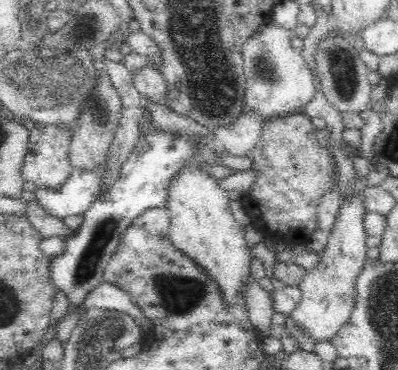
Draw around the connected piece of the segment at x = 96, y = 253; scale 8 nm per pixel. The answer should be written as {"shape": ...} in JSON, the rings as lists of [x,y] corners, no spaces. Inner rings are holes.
{"shape":[[[163,131],[149,134],[138,141],[131,156],[121,167],[115,184],[91,204],[82,215],[81,226],[65,238],[65,250],[57,256],[49,256],[49,281],[55,287],[55,294],[63,293],[67,297],[67,306],[81,306],[85,297],[104,281],[108,260],[127,227],[149,208],[164,206],[171,178],[181,170],[183,162],[196,156],[197,150],[196,142],[191,136],[167,134]]]}

